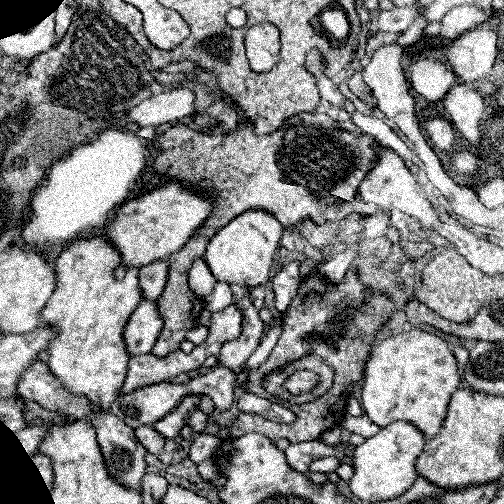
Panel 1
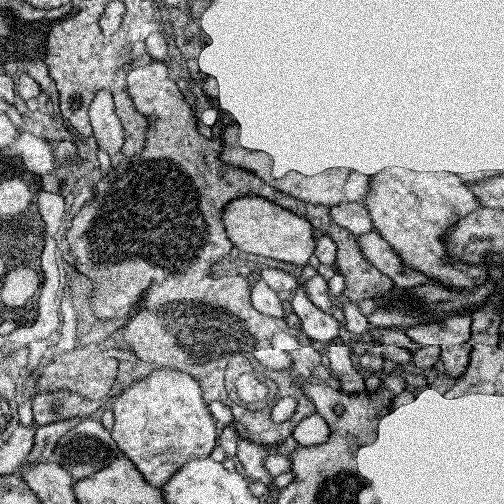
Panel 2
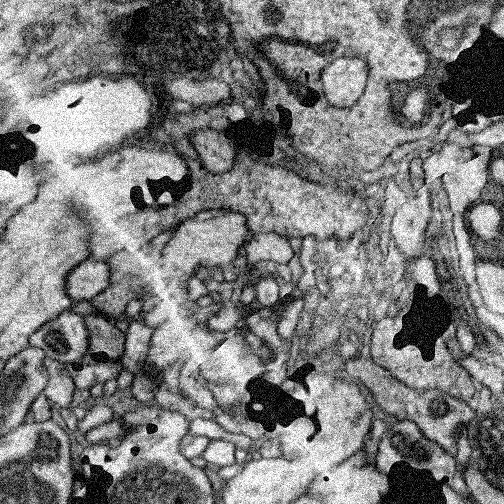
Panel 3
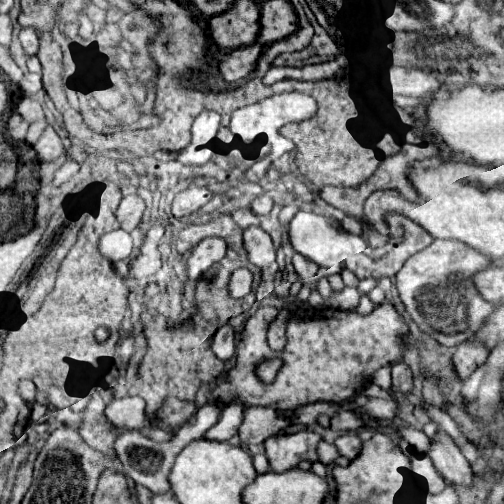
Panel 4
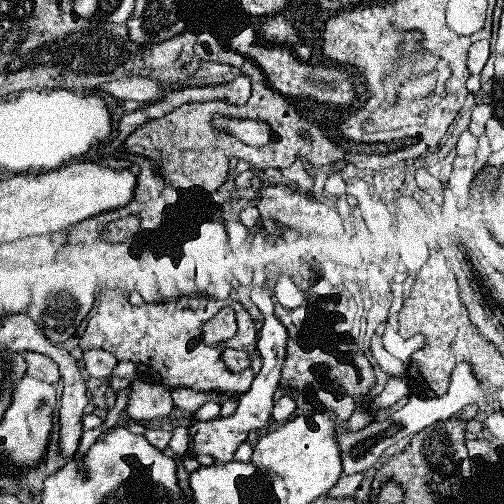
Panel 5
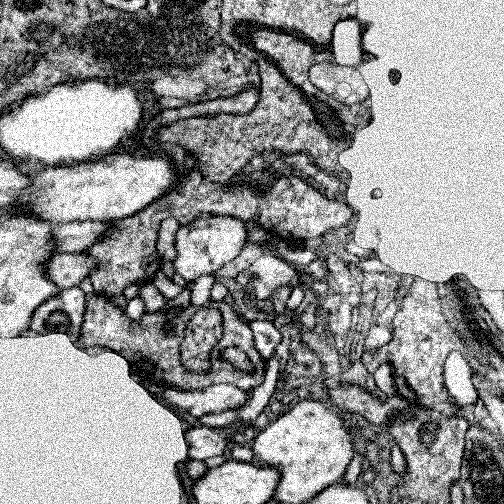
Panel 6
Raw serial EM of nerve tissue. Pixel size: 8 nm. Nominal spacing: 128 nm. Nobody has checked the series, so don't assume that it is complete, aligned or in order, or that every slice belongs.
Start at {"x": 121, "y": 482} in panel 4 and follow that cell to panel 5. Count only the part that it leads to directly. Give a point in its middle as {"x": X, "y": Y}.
{"x": 391, "y": 496}

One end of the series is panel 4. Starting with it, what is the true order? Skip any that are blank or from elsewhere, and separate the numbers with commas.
4, 5, 6, 3, 1, 2

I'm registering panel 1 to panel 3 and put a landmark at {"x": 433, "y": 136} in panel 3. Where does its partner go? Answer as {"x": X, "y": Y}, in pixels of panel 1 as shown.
{"x": 359, "y": 54}

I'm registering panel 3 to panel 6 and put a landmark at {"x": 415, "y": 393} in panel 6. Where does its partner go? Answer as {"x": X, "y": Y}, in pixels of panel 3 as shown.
{"x": 420, "y": 378}

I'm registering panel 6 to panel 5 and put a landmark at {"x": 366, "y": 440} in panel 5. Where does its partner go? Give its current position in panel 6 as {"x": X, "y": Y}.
{"x": 358, "y": 441}

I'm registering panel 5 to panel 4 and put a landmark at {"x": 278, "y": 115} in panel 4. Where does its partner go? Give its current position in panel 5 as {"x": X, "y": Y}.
{"x": 230, "y": 123}

